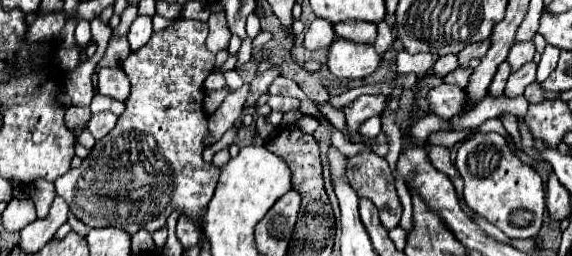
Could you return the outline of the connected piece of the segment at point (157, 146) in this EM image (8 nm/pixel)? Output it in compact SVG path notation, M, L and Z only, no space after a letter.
M180 18L166 30L154 32L142 50L124 60L122 68L132 84L132 94L126 100L126 112L118 118L114 130L96 142L90 154L82 160L80 168L70 168L54 182L56 194L66 200L70 212L86 226L114 226L128 234L142 228L154 232L166 224L172 210L188 214L200 226L202 210L206 210L206 202L210 202L220 176L220 168L202 160L204 138L208 136L208 118L202 110L204 80L214 68L214 54L204 46L206 36L206 22Z

